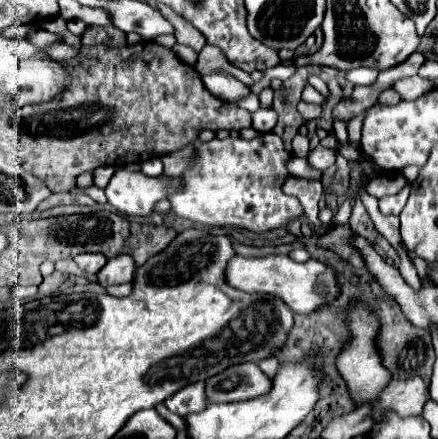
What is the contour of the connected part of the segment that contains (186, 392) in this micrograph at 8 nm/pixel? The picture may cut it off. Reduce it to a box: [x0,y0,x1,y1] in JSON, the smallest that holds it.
[165,382,207,416]

